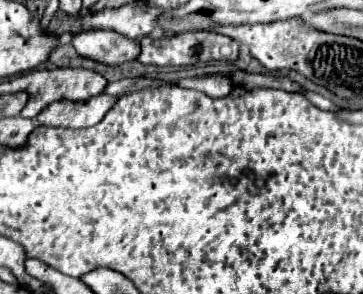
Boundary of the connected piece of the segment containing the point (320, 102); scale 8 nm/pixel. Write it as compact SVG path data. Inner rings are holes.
M298 92L298 94L302 94L302 96L306 96L316 108L320 108L320 110L338 110L328 98L324 98L324 96L320 96L320 94L316 94L316 92Z

